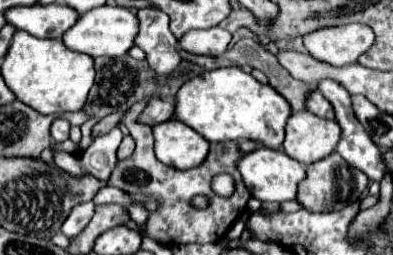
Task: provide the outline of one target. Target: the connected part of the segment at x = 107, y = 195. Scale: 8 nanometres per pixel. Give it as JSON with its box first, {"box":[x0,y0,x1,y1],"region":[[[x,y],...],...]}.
{"box":[94,186,136,206],"region":[[[104,186],[104,188],[100,188],[98,190],[98,194],[94,196],[94,204],[104,204],[104,202],[120,202],[120,204],[124,204],[124,206],[128,206],[132,200],[136,200],[136,196],[132,196],[132,194],[126,194],[126,192],[122,192],[122,190],[118,190],[118,188],[108,188],[108,186]]]}

